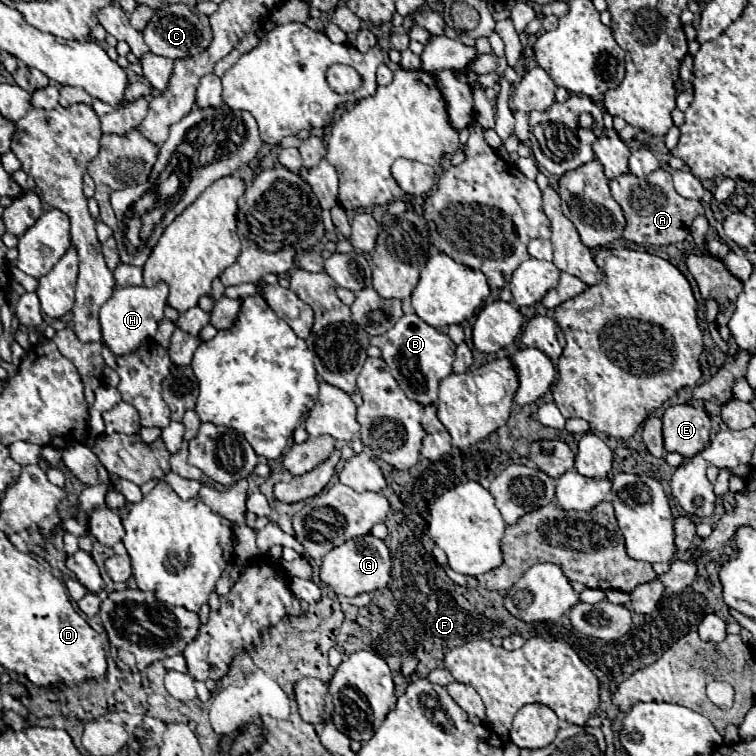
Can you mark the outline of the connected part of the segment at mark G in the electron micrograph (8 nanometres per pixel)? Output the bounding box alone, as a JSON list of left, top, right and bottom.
[319,534,391,598]

